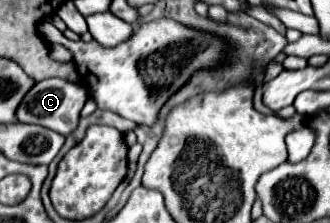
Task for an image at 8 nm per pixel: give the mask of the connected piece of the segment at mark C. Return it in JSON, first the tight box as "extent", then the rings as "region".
{"extent":[17,79,89,135],"region":[[[45,79],[33,85],[33,89],[25,95],[17,109],[17,119],[21,123],[35,123],[35,125],[45,125],[61,135],[69,135],[77,129],[79,123],[79,113],[85,105],[89,95],[85,95],[85,89],[79,87],[77,83],[63,81],[63,79]]]}

